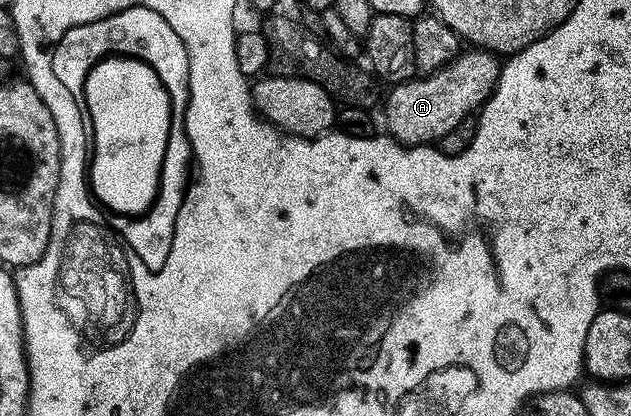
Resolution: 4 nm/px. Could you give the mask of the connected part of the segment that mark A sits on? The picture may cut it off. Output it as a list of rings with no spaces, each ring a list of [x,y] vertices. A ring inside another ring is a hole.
[[[465,49],[447,65],[429,75],[390,86],[393,88],[385,99],[385,127],[389,130],[386,132],[398,143],[406,145],[436,144],[445,134],[485,106],[497,88],[502,66],[502,60],[492,51]]]

